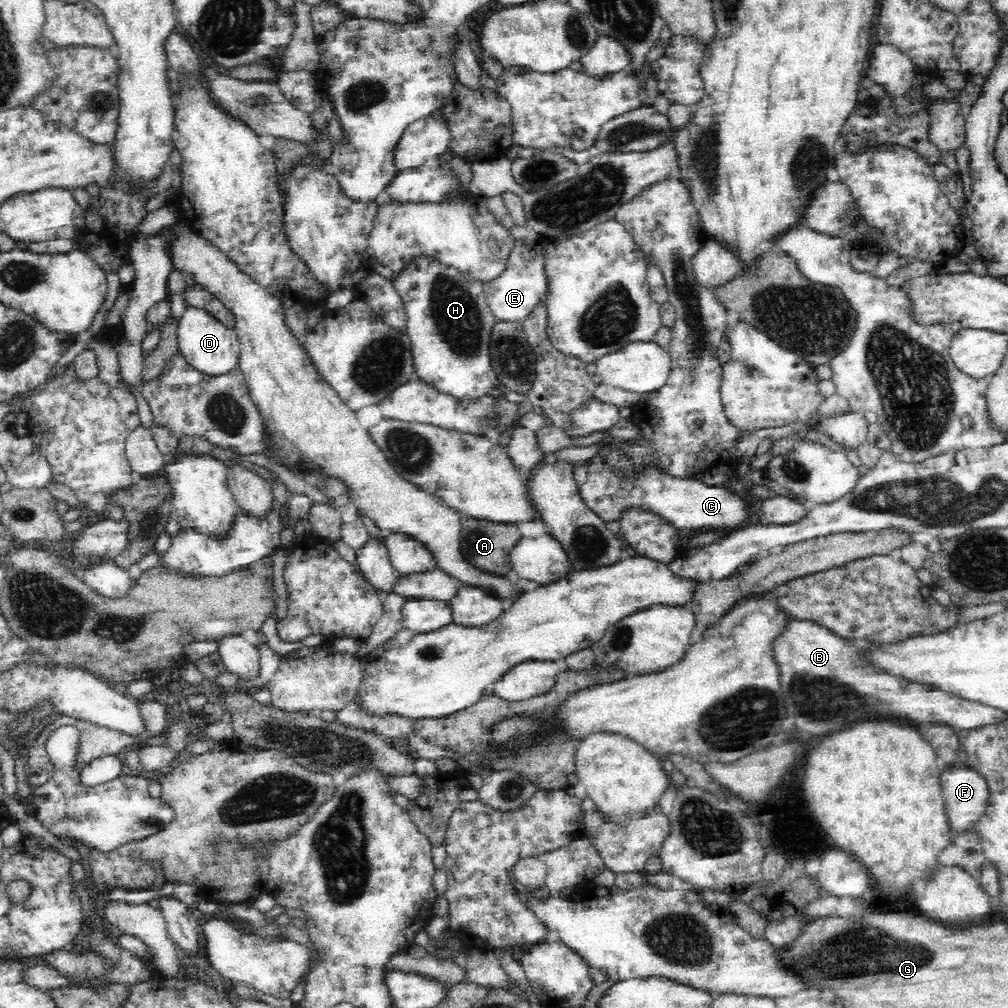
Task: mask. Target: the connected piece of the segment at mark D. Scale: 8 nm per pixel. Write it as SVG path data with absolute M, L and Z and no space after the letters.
M184 304L182 316L177 326L179 350L186 360L202 372L222 374L239 364L240 338L235 329L230 329L219 318L210 314L205 308Z

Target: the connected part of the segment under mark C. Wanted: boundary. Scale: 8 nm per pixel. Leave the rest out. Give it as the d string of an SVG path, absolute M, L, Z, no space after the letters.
M596 455L587 466L576 466L576 480L580 492L590 510L601 516L606 522L618 520L622 508L626 504L643 506L675 524L678 528L700 530L700 528L718 528L728 532L738 530L742 526L752 524L753 504L746 496L732 492L728 486L704 484L698 479L674 479L664 474L648 474L640 476L635 483L620 481L612 469L602 466L602 459Z

